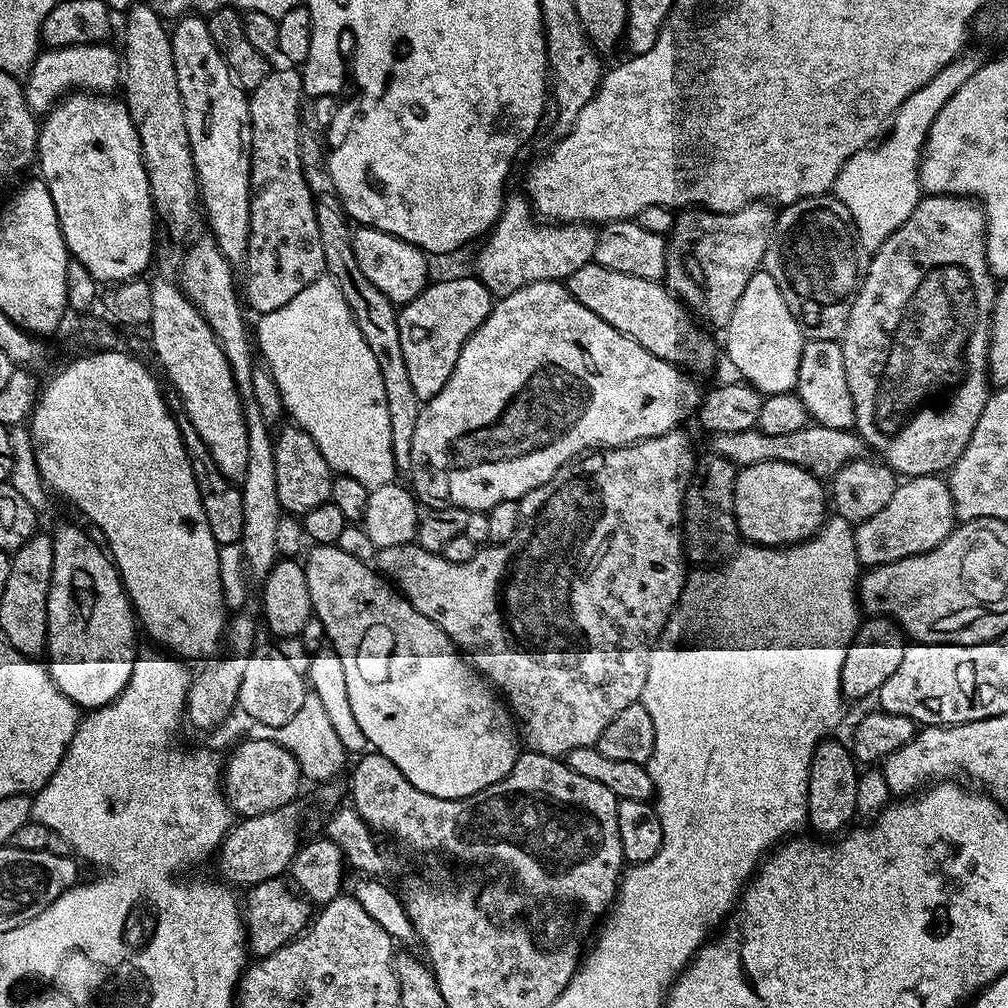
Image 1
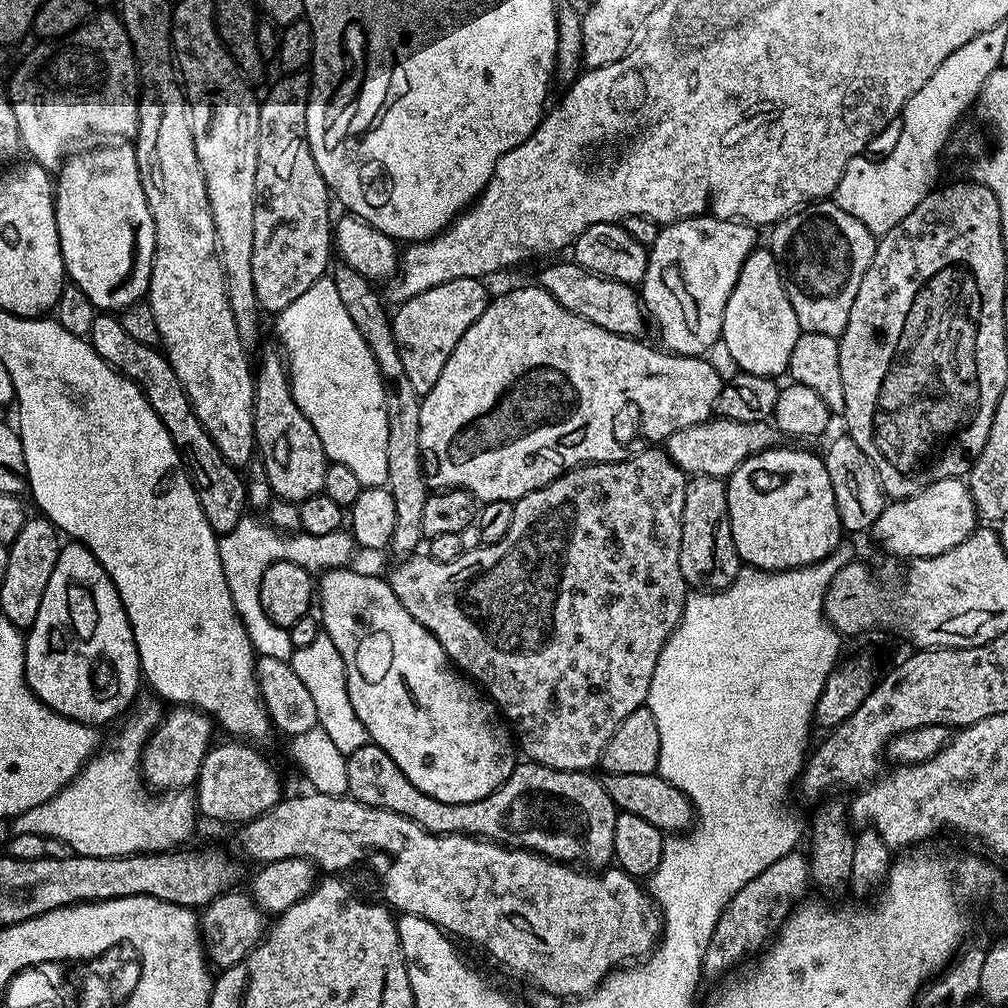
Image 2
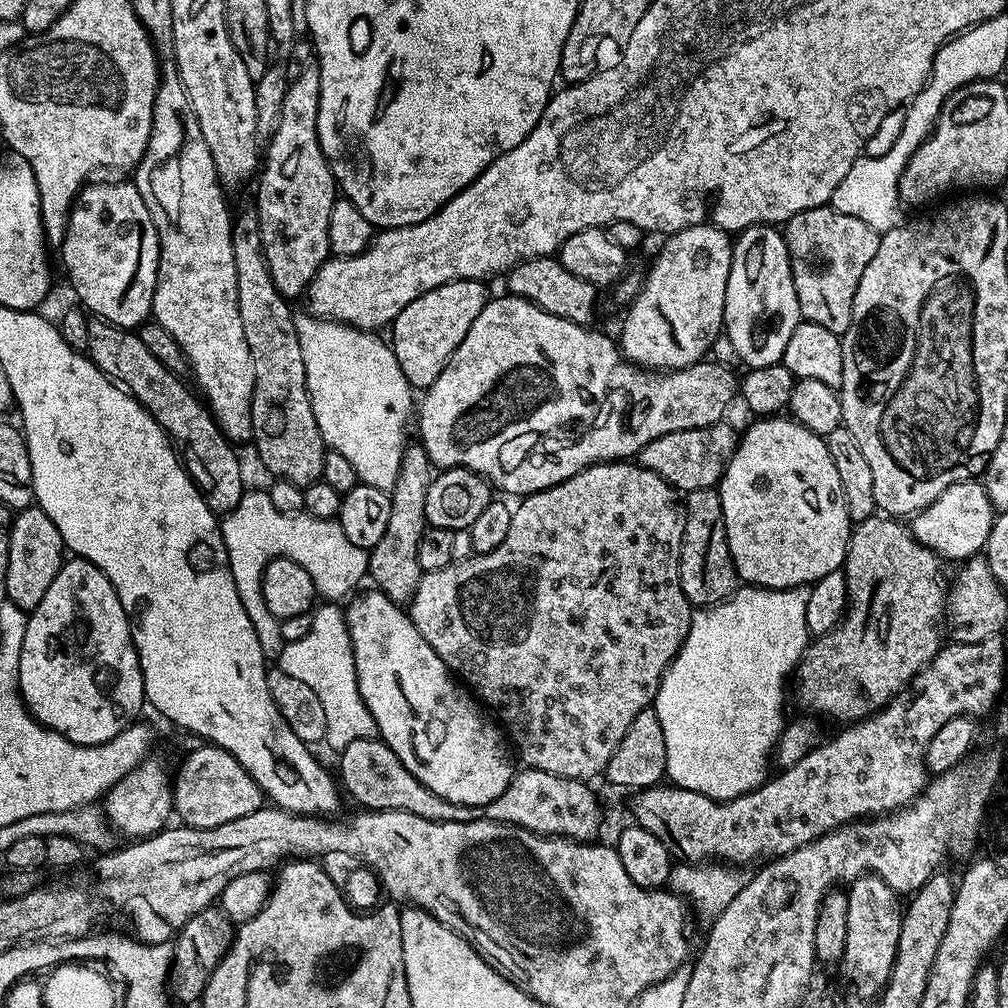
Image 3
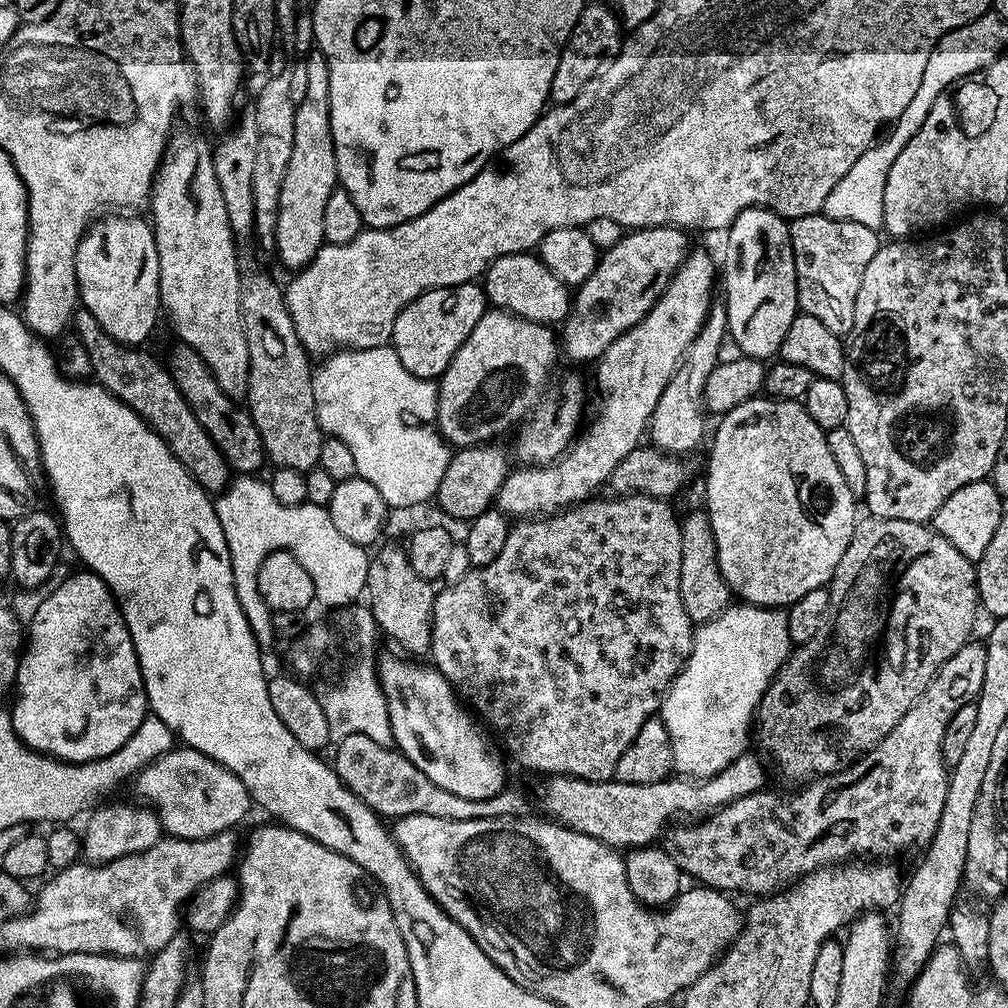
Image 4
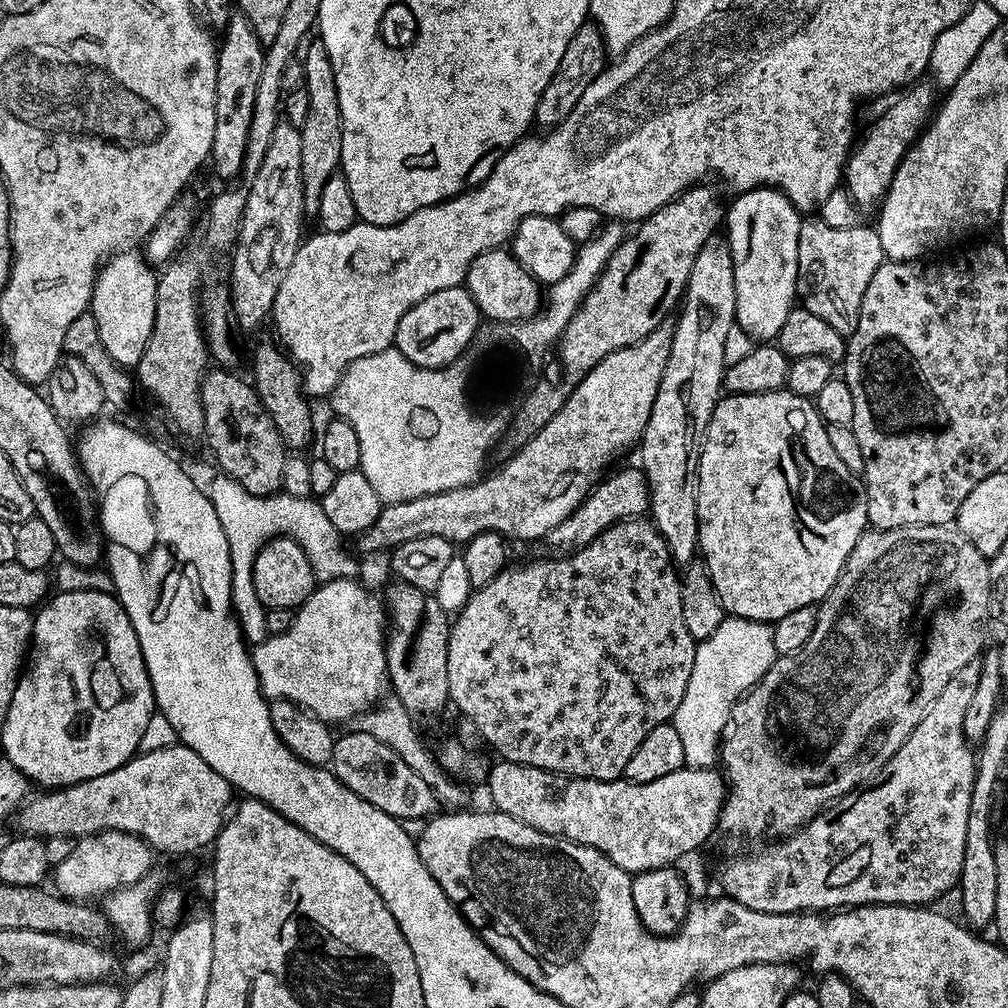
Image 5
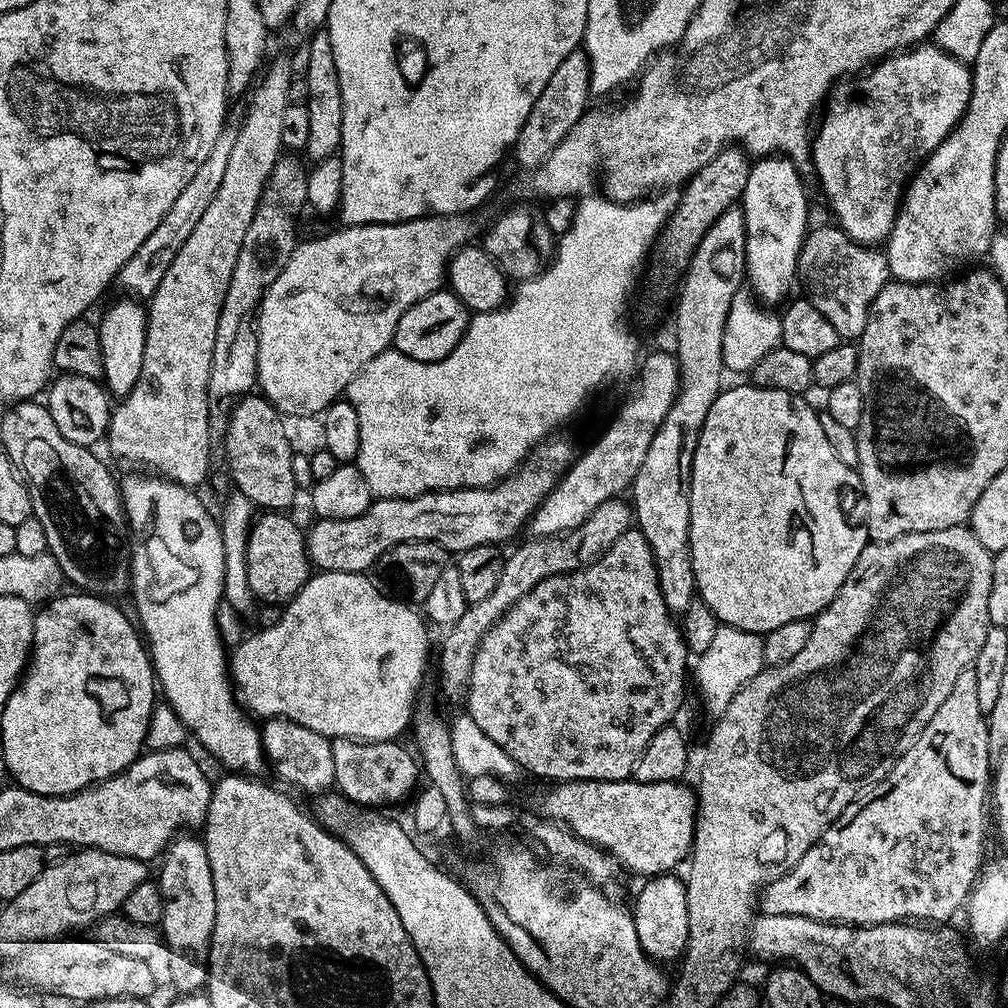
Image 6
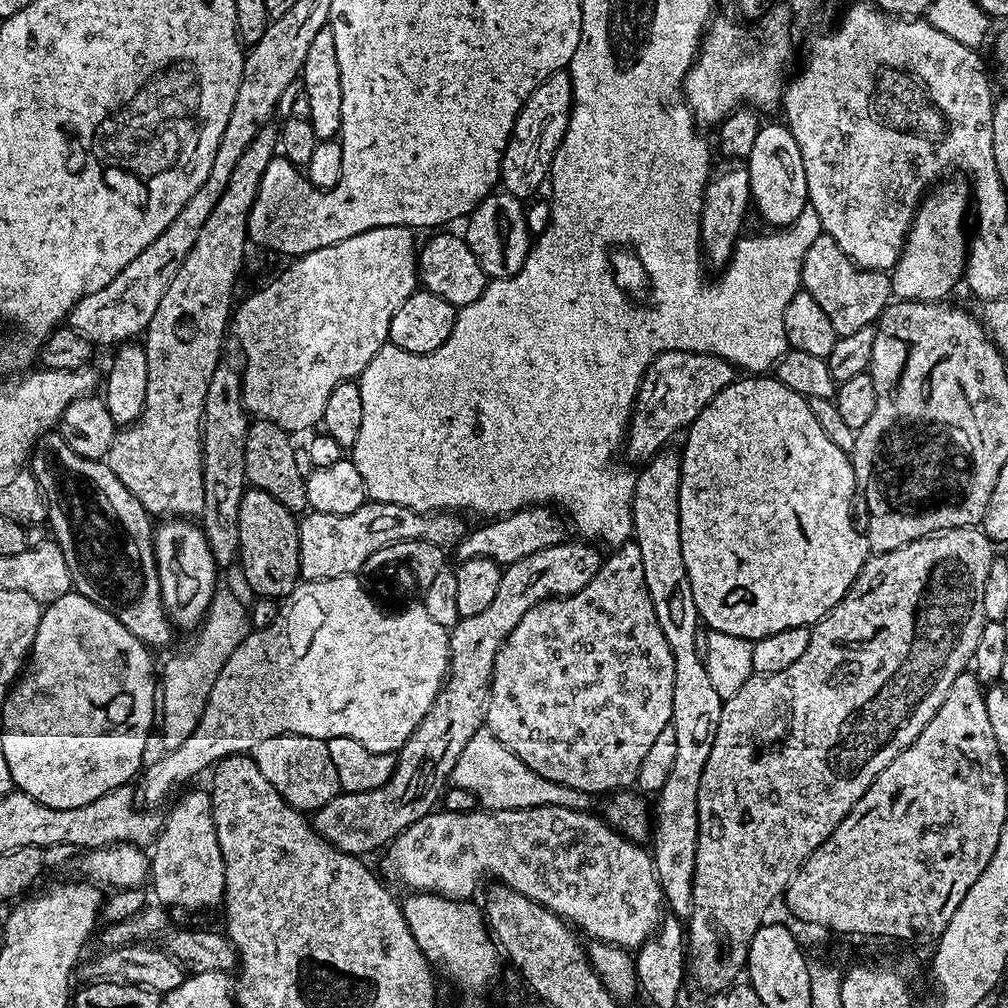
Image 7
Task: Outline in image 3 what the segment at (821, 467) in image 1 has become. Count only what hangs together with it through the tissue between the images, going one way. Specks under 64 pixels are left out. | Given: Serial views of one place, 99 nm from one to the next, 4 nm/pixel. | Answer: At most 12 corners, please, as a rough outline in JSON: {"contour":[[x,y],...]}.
{"contour":[[728,422],[654,438],[638,454],[687,494],[716,488],[738,432]]}

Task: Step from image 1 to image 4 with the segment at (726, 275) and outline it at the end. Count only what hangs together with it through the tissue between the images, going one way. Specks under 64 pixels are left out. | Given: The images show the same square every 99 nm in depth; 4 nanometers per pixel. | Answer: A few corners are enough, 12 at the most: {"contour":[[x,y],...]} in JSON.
{"contour":[[693,247],[658,302],[599,356],[600,417],[495,498],[536,518],[591,497],[641,447],[714,303]]}

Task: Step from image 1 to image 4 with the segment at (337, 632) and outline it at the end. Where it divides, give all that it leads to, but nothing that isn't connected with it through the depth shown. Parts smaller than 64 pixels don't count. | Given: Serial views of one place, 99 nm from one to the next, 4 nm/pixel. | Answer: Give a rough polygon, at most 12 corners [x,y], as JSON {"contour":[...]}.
{"contour":[[378,660],[395,747],[458,798],[505,757],[434,666]]}

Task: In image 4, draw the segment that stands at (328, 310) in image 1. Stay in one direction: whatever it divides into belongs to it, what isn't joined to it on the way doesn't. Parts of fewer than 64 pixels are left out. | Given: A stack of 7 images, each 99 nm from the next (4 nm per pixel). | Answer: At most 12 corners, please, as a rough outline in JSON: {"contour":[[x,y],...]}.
{"contour":[[391,346],[312,373],[321,432],[389,509],[435,497],[452,460],[438,384]]}

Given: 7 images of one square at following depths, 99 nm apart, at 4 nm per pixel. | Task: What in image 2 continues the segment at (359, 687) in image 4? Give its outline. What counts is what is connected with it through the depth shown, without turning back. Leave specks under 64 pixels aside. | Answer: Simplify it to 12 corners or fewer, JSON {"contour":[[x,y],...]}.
{"contour":[[319,634],[290,663],[317,725],[348,757],[369,744],[338,646]]}

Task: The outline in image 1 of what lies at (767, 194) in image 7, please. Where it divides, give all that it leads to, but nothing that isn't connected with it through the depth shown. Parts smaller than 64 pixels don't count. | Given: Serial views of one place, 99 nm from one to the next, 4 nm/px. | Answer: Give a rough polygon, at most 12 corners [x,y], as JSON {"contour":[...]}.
{"contour":[[766,271],[746,282],[726,354],[761,394],[793,391],[806,339]]}

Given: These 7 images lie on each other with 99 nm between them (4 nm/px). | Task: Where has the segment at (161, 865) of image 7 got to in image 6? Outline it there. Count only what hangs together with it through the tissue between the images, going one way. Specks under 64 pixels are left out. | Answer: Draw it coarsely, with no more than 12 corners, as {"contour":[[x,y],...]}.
{"contour":[[203,839],[163,853],[162,940],[180,994],[208,983],[214,878]]}

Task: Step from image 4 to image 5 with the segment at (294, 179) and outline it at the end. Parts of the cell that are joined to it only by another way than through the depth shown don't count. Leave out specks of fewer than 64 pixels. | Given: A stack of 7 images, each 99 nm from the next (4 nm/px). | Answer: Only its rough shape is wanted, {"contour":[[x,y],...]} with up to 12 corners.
{"contour":[[307,45],[300,129],[304,211],[314,214],[340,168],[342,110],[330,54]]}

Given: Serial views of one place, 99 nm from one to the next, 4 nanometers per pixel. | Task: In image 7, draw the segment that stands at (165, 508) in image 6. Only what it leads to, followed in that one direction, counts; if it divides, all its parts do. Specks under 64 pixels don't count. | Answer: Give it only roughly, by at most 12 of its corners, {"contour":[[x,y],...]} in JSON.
{"contour":[[155,525],[165,613],[195,629],[218,587],[203,527]]}

